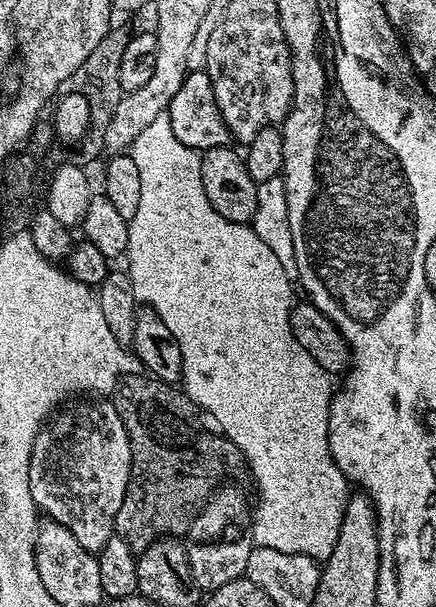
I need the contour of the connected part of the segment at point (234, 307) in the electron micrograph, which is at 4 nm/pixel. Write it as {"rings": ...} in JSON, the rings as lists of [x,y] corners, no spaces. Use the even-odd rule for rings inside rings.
{"rings":[[[167,112],[158,115],[158,119],[154,119],[154,123],[150,123],[150,127],[146,127],[146,131],[142,131],[142,135],[138,135],[138,139],[134,139],[134,143],[130,147],[130,154],[139,170],[141,198],[138,211],[135,212],[132,221],[128,222],[126,272],[133,281],[137,302],[143,303],[160,316],[162,323],[166,323],[166,327],[170,327],[170,335],[174,335],[174,339],[178,343],[178,351],[182,351],[183,392],[187,393],[197,410],[208,409],[209,415],[220,424],[219,432],[236,444],[237,449],[240,450],[243,464],[252,468],[252,477],[256,480],[257,491],[260,492],[256,497],[256,505],[254,501],[254,508],[251,510],[252,532],[250,536],[253,546],[270,547],[274,551],[301,553],[307,557],[327,559],[338,543],[338,533],[344,519],[344,508],[350,496],[350,482],[330,455],[332,444],[328,442],[328,424],[330,423],[330,403],[334,392],[333,378],[325,369],[318,367],[312,354],[300,346],[298,339],[294,339],[288,322],[288,316],[294,304],[293,278],[290,276],[289,270],[284,269],[282,263],[278,263],[274,251],[270,251],[270,247],[266,247],[266,243],[262,243],[262,239],[258,239],[251,224],[239,225],[230,219],[222,219],[222,215],[218,215],[218,211],[214,211],[214,207],[210,203],[210,199],[206,199],[206,191],[202,187],[201,154],[197,150],[186,147],[186,143],[178,143],[178,139],[174,139],[174,131],[170,128]]]}

